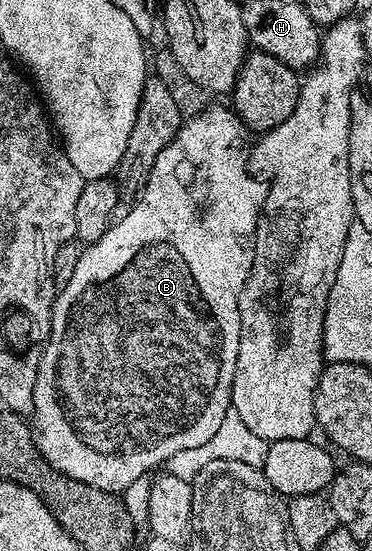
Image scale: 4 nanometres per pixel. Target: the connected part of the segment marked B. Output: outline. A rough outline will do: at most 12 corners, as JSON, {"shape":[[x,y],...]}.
{"shape":[[228,106],[52,301],[30,427],[123,494],[218,434],[268,184]]}

